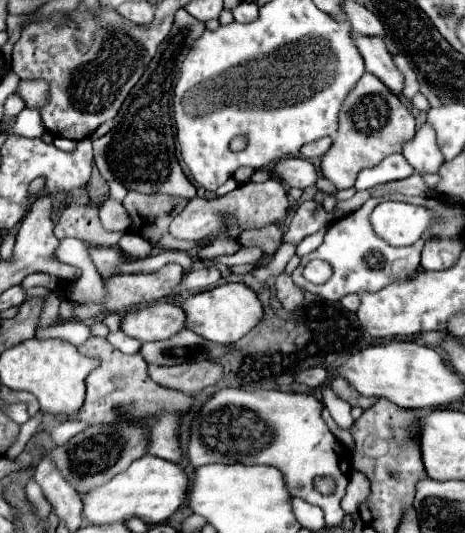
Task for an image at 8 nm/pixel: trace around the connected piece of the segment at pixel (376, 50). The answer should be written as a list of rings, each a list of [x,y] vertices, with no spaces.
[[[355,34],[353,38],[365,60],[365,70],[377,76],[389,90],[393,90],[393,94],[401,96],[405,88],[405,78],[395,66],[393,56],[387,52],[383,38],[359,38]]]

